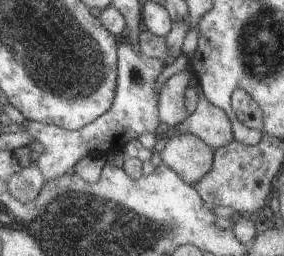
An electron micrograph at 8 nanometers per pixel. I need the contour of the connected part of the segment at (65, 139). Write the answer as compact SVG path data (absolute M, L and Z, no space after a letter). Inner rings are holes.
M187 16L183 22L172 22L172 25L173 29L167 37L167 46L169 46L171 54L165 60L153 57L143 58L143 56L135 54L135 50L131 50L129 44L125 44L125 42L119 44L118 88L115 88L114 104L111 104L111 108L99 116L99 119L93 120L88 126L77 131L67 131L56 125L34 121L24 121L21 124L21 132L31 134L33 140L39 142L44 148L41 154L34 155L34 160L45 181L72 172L73 166L87 156L102 158L111 152L119 154L123 152L125 144L129 140L139 140L141 134L155 134L157 124L159 124L155 80L165 67L183 54L183 42L191 28L192 19Z

